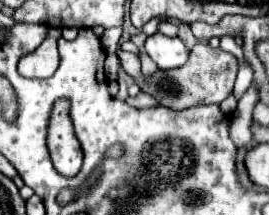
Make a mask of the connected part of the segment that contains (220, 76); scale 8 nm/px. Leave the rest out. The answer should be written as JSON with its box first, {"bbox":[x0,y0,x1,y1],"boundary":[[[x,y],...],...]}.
{"bbox":[117,42,237,110],"boundary":[[[199,42],[191,54],[185,66],[175,68],[175,70],[161,70],[151,78],[145,78],[141,72],[141,62],[137,58],[137,54],[133,52],[123,52],[117,50],[119,62],[123,66],[123,70],[131,76],[135,76],[141,84],[141,90],[155,96],[159,100],[161,106],[171,108],[171,110],[185,110],[191,106],[199,106],[199,104],[221,104],[233,90],[233,82],[237,76],[237,58],[229,52],[223,52],[221,48],[211,48],[205,42]]]}

